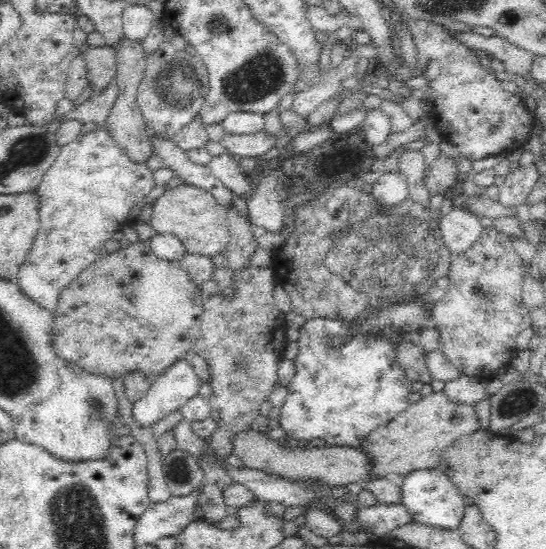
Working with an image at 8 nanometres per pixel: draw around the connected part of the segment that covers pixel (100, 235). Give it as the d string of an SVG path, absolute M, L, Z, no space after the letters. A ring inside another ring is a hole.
M98 128L94 132L82 134L76 140L62 147L54 165L46 171L37 186L38 215L40 229L36 239L20 267L16 283L18 288L39 307L54 311L62 288L88 268L104 254L104 243L113 238L127 223L132 222L132 206L142 202L152 190L153 171L145 164L130 160L116 145L108 130Z

